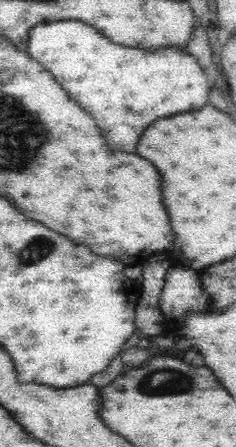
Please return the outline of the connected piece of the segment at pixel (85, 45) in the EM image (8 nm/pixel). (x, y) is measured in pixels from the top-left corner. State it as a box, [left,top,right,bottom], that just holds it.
[23,20,211,154]

